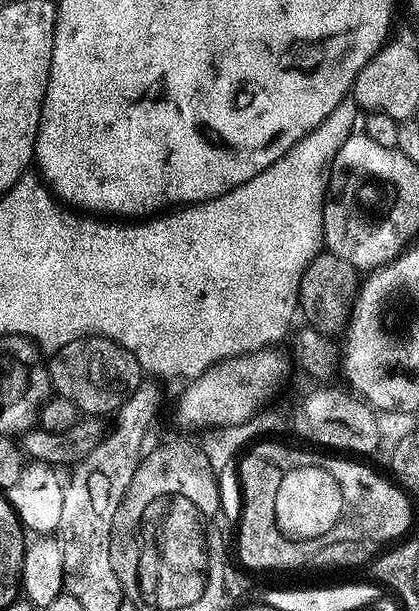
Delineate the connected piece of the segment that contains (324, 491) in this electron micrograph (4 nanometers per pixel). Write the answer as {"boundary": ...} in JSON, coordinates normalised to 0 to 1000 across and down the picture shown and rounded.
{"boundary":[[[714,763],[680,769],[659,804],[656,853],[675,874],[695,882],[752,882],[776,874],[814,848],[821,835],[809,789],[761,763]]]}

